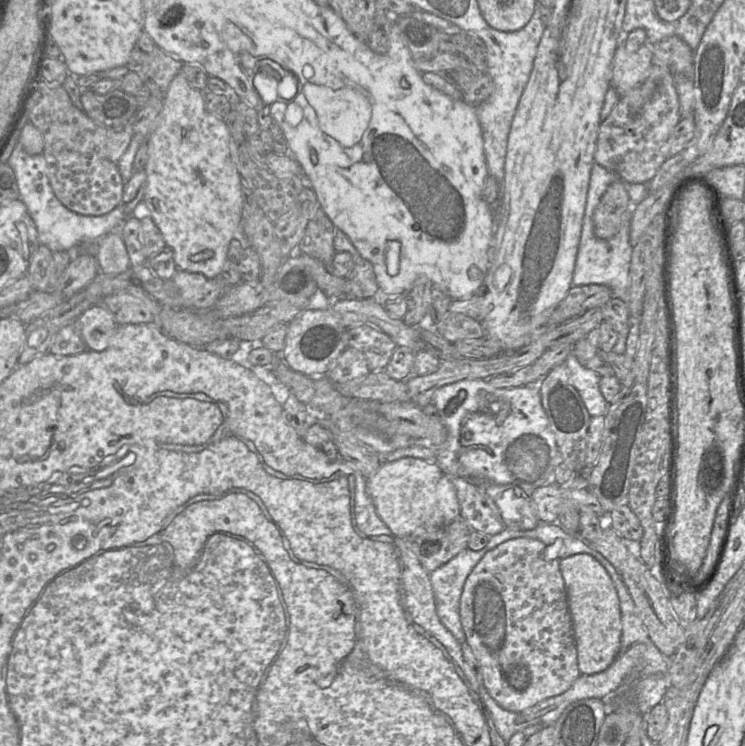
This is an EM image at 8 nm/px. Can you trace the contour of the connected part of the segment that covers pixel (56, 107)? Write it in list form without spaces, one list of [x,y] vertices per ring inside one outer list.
[[[39,81],[26,108],[27,120],[42,134],[48,178],[57,199],[69,210],[101,216],[121,204],[125,183],[117,163],[106,157],[107,128],[76,108],[63,85]]]

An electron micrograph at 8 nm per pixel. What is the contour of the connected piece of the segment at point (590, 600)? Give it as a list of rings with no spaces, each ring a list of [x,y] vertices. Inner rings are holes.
[[[589,554],[561,559],[559,570],[567,593],[578,669],[582,675],[602,672],[615,661],[621,645],[621,614],[614,585],[605,568]]]

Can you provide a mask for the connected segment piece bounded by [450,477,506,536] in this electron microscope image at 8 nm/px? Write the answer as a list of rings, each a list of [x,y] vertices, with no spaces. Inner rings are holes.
[[[450,478],[457,494],[460,516],[473,531],[493,536],[506,528],[501,519],[498,519],[489,507],[485,493],[481,488],[478,488],[469,479]]]

